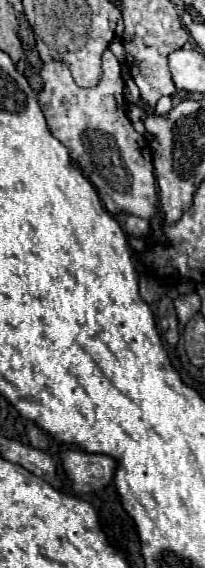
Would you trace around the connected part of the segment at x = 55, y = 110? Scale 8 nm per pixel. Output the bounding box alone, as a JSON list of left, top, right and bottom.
[39,49,157,219]

